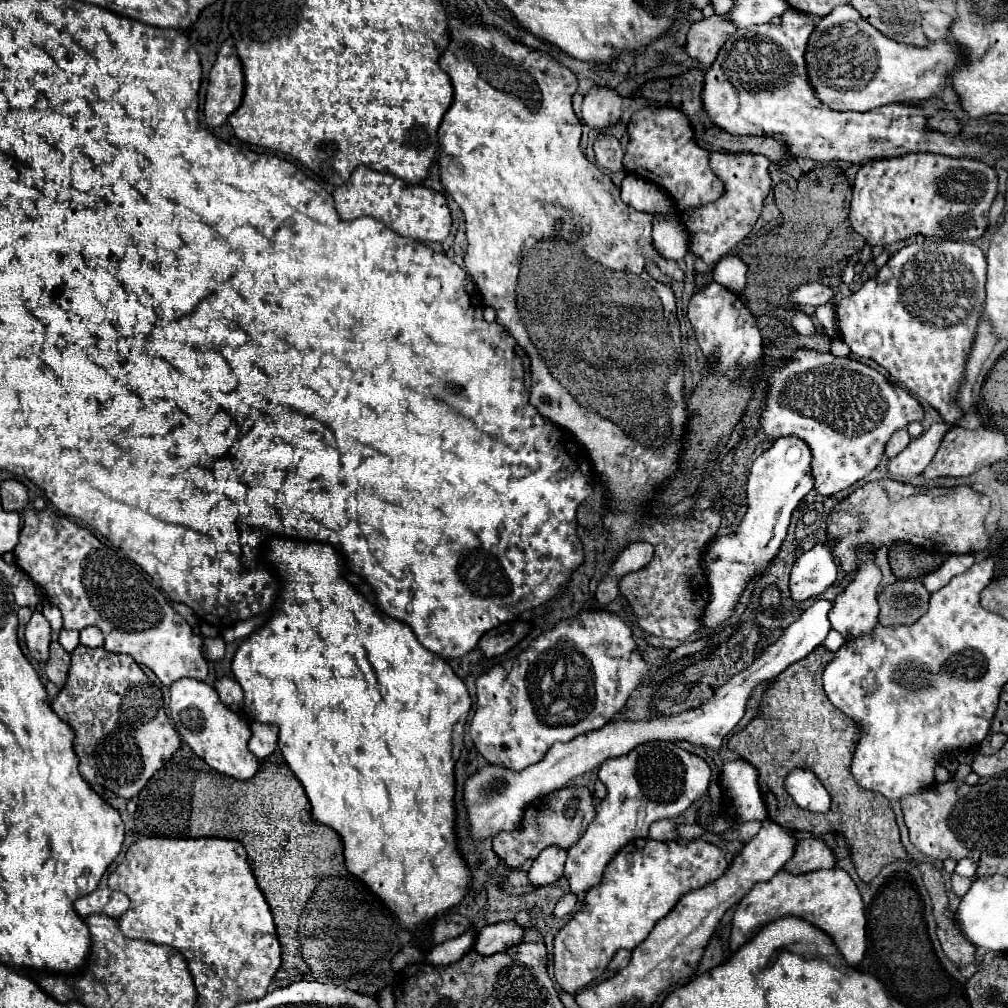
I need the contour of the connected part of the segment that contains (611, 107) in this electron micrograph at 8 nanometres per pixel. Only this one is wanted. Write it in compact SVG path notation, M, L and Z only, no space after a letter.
M592 89L584 97L582 119L590 129L606 131L618 125L622 117L622 99L612 89Z

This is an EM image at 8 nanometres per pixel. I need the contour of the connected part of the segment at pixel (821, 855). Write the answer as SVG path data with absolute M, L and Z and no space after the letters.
M802 839L792 861L788 861L784 869L790 873L808 873L832 867L836 867L836 855L822 839Z

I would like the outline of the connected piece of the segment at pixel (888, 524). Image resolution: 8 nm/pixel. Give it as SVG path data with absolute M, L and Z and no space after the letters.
M878 479L864 483L850 493L828 517L828 539L838 541L834 545L834 557L840 561L846 573L858 571L860 547L870 547L876 553L880 547L892 541L906 541L916 547L924 547L940 553L976 553L986 547L984 521L990 513L990 497L974 491L968 485L954 487L944 495L932 495L918 491L910 495L896 495L892 489L906 489L906 485Z

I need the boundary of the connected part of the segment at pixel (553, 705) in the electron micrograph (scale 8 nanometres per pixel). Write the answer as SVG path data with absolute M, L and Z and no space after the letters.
M588 609L588 611L582 611L578 617L572 617L572 619L564 619L564 621L558 621L550 631L542 633L540 637L536 637L524 651L520 651L520 655L512 657L512 659L506 659L502 663L496 663L492 665L490 669L486 669L482 675L478 675L476 679L476 695L478 695L478 709L472 717L472 723L470 723L470 737L476 745L476 749L484 755L484 759L488 763L496 763L496 765L506 765L510 769L524 769L536 761L540 761L546 751L556 743L556 741L570 741L574 739L576 735L582 735L586 731L592 731L592 729L600 729L604 727L628 701L630 693L642 683L644 677L648 677L652 673L652 665L646 663L642 659L642 655L638 653L638 645L634 643L634 637L632 637L632 627L622 621L622 617L614 611L608 611L608 609Z

